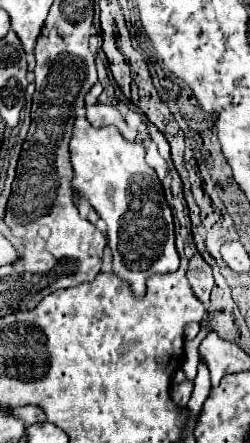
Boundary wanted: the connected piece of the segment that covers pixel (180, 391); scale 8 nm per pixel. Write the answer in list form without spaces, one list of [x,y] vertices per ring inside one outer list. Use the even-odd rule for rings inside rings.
[[[182,382],[182,384],[174,384],[172,390],[172,400],[178,404],[178,406],[186,406],[188,400],[190,400],[190,394],[192,394],[192,382]]]

